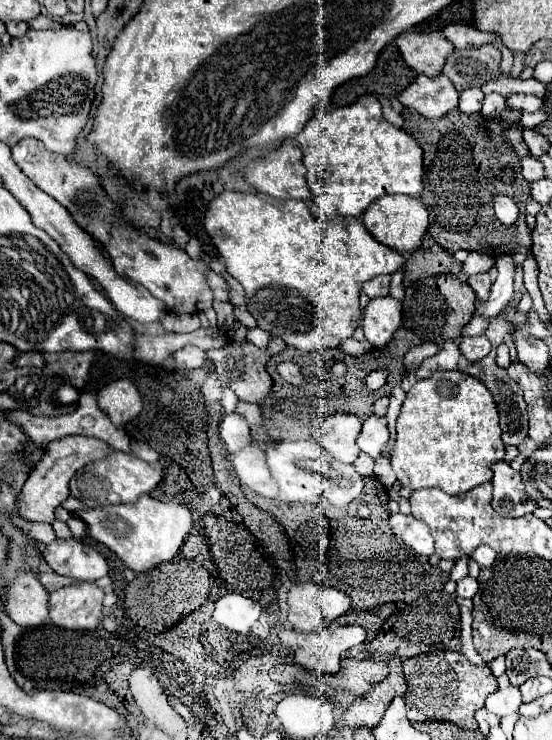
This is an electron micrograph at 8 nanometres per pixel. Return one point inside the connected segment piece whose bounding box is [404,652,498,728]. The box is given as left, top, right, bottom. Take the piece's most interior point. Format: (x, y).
(465, 690)

